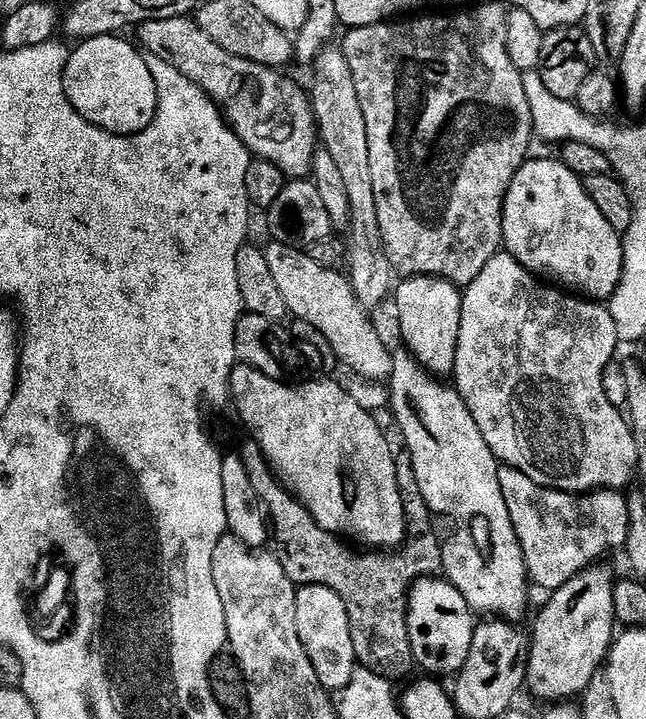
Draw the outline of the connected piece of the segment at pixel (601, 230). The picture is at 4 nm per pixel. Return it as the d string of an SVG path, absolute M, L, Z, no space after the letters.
M529 158L520 167L518 174L514 174L514 182L510 182L510 190L506 194L506 202L504 203L503 247L527 272L531 272L533 276L541 281L555 282L561 289L567 290L572 294L579 294L581 297L593 302L607 302L611 300L620 285L622 270L624 269L624 241L621 233L616 232L614 226L610 226L610 222L606 222L606 218L602 218L602 213L598 211L598 206L594 206L594 202L590 202L590 194L586 194L583 179L575 176L564 165L563 160L559 158L553 158L553 160L535 160L535 158Z

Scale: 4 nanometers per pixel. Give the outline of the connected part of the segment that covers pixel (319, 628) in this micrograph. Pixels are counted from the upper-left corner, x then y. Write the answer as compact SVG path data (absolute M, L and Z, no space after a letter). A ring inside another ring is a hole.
M305 584L297 587L296 605L298 606L298 638L302 638L302 646L306 646L306 654L310 654L310 662L314 662L314 674L318 674L318 682L327 688L329 693L339 693L354 678L358 661L354 654L354 638L350 638L350 618L346 614L346 602L330 590L330 586Z

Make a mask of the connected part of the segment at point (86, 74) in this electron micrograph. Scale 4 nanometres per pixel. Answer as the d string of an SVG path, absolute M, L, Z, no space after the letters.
M123 35L99 36L89 40L81 40L69 51L66 70L64 71L64 89L66 98L90 122L102 132L111 132L113 136L133 136L136 132L144 132L154 122L158 93L155 90L154 76L144 61L145 53L135 43L127 44Z

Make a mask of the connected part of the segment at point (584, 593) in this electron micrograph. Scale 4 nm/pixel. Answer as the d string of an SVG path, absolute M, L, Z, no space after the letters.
M607 563L593 564L585 572L579 572L566 586L555 589L536 616L536 625L530 632L530 647L526 652L526 688L540 700L568 702L579 697L590 682L605 667L614 633L618 625L614 614L614 586L617 577L607 568Z

